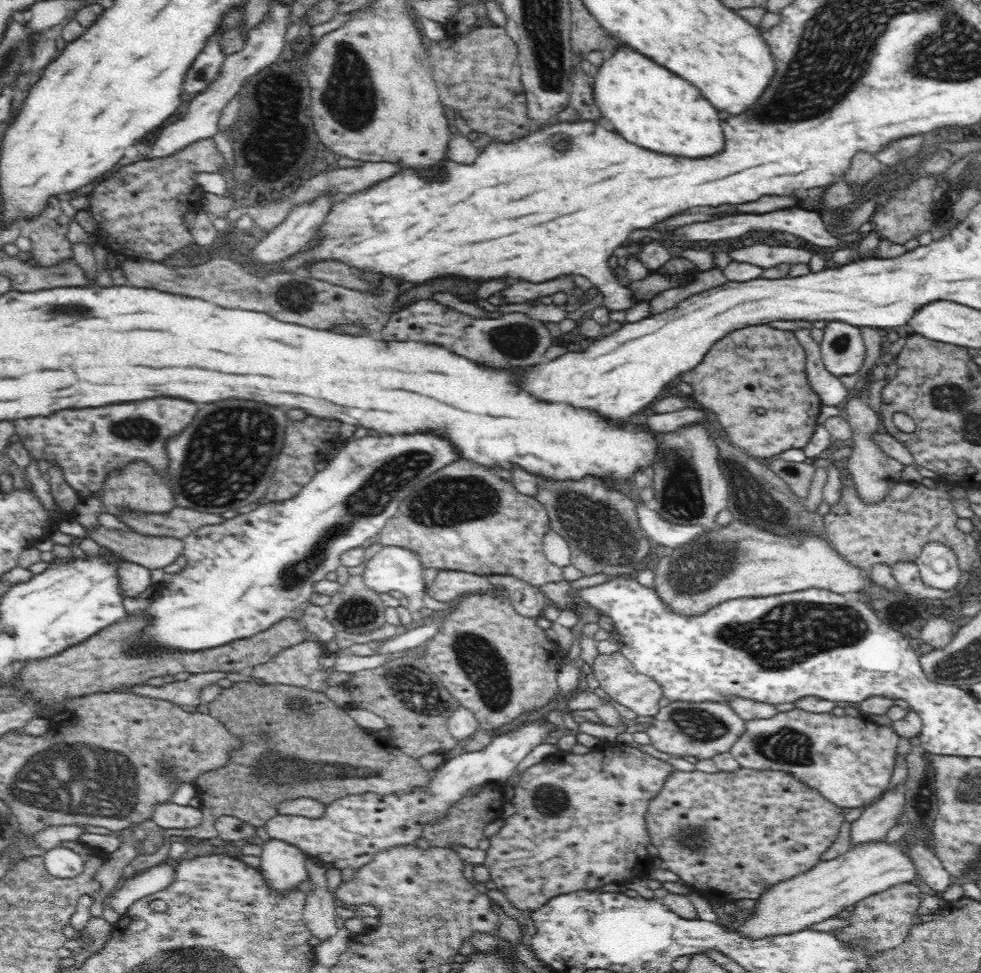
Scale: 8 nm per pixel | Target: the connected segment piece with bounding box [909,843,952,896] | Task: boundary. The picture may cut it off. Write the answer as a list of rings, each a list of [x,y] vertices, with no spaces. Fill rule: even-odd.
[[[928,844],[909,846],[909,858],[913,860],[919,880],[938,891],[939,896],[944,894],[952,876],[944,869],[940,858],[928,850]]]

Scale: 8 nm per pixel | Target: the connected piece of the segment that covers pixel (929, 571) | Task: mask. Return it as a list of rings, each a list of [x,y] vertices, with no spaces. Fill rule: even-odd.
[[[938,541],[924,545],[915,560],[924,584],[940,590],[950,590],[960,582],[959,558],[952,547]]]

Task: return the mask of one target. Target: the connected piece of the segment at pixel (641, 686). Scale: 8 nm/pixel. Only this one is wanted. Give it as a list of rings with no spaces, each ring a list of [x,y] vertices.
[[[622,651],[610,654],[599,653],[592,662],[591,672],[599,682],[599,687],[610,696],[614,701],[626,706],[636,712],[638,716],[656,716],[660,707],[660,700],[663,697],[663,688],[649,676],[638,672],[633,668],[632,663],[624,658]]]

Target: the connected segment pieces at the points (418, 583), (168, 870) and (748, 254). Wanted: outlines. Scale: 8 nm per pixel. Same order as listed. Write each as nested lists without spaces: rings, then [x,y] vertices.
[[[383,546],[383,548],[372,557],[368,566],[363,572],[364,582],[368,588],[380,593],[402,592],[408,598],[408,608],[413,615],[413,623],[420,625],[423,619],[419,614],[419,610],[425,606],[424,597],[427,594],[428,584],[424,580],[423,572],[425,566],[421,564],[419,556],[411,549],[403,548],[403,546]]]
[[[177,861],[163,862],[127,878],[106,903],[118,913],[118,916],[124,916],[136,902],[156,892],[162,892],[172,884],[176,876],[176,863]]]
[[[776,240],[729,250],[723,257],[723,261],[750,263],[765,269],[780,264],[809,264],[811,258],[812,254],[809,251],[784,246]]]

